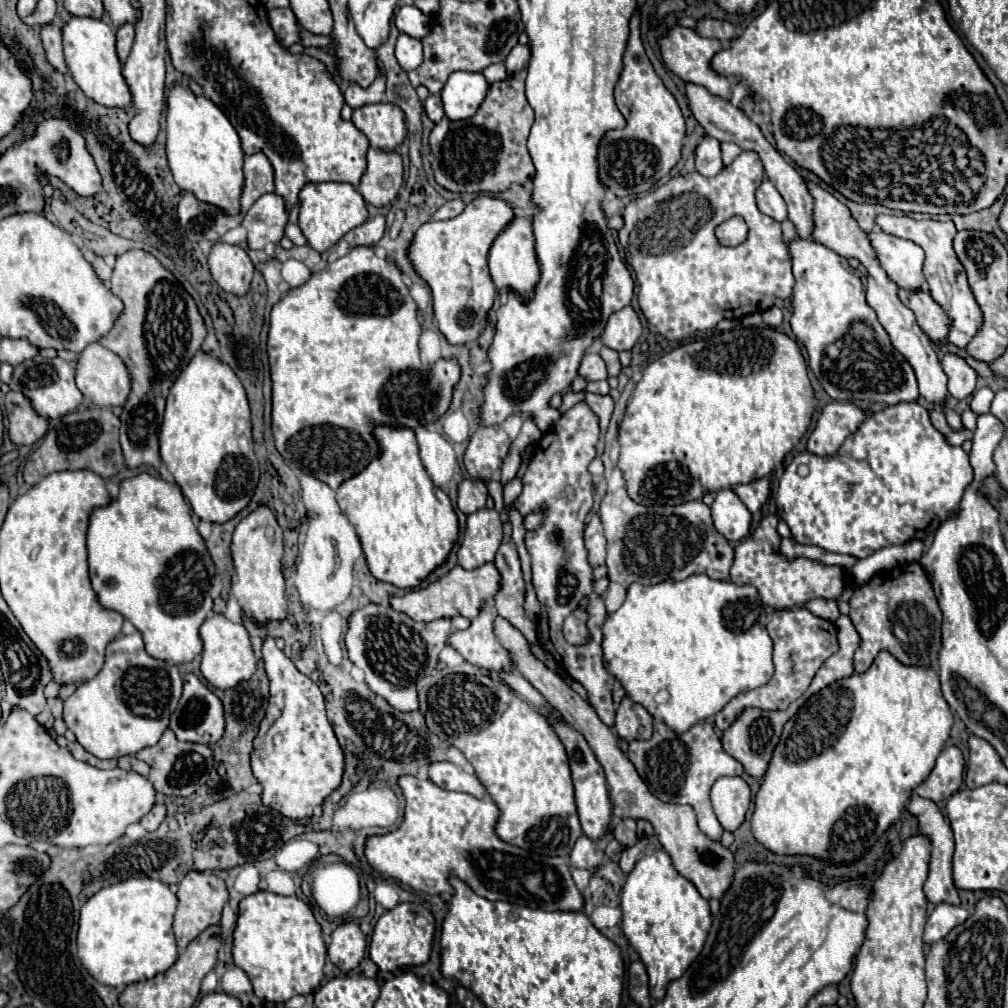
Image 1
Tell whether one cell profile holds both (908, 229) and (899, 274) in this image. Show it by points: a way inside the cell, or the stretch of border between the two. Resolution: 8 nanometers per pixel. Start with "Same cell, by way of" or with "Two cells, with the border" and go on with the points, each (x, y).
Two cells, with the border (881, 229), (886, 234), (890, 234), (890, 236), (915, 242), (918, 246), (922, 247), (922, 250), (925, 252), (924, 276), (927, 279)

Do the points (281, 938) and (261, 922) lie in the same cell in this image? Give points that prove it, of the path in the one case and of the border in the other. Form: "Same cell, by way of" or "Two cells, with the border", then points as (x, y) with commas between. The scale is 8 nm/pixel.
Same cell, by way of (268, 936)

